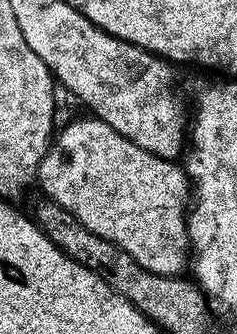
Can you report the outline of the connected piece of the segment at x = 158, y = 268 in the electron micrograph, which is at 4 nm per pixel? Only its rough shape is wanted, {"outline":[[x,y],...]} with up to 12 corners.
{"outline":[[96,116],[39,186],[143,268],[180,275],[191,179]]}

